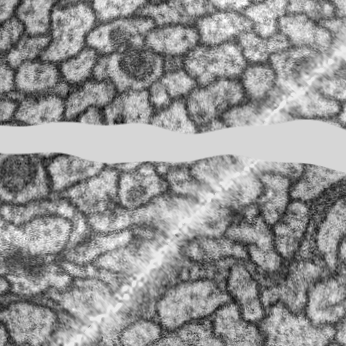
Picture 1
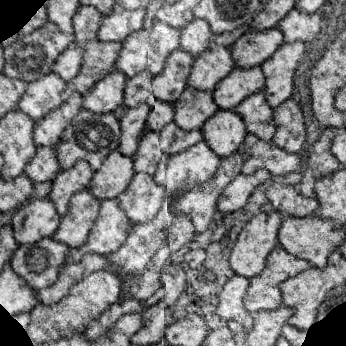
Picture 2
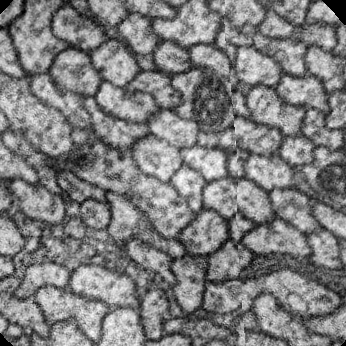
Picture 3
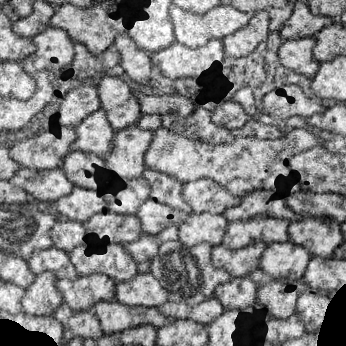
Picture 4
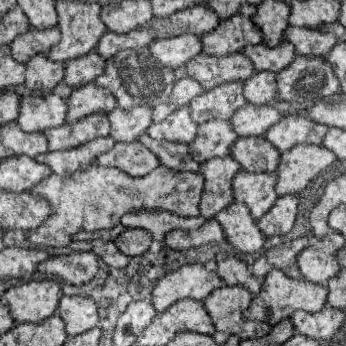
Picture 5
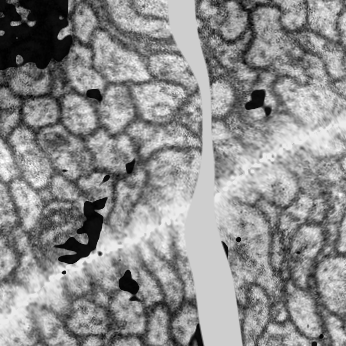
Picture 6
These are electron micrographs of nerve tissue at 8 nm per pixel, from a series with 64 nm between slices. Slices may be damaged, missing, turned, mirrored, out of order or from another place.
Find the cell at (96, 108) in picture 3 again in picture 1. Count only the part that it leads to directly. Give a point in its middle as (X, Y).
(93, 196)

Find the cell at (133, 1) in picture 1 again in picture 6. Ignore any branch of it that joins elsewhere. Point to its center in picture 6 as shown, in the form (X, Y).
(0, 259)

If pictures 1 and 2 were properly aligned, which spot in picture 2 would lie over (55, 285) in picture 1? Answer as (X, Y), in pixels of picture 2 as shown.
(138, 329)

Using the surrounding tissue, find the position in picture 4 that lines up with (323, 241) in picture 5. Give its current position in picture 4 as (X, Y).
(43, 72)

